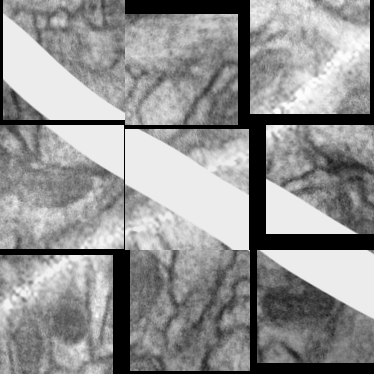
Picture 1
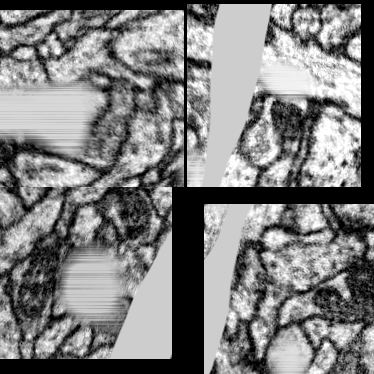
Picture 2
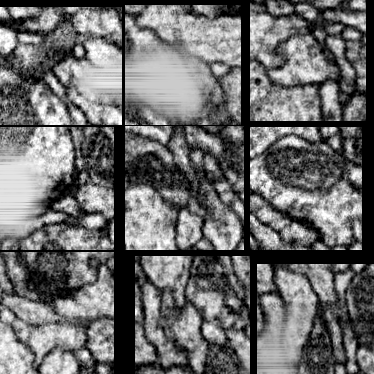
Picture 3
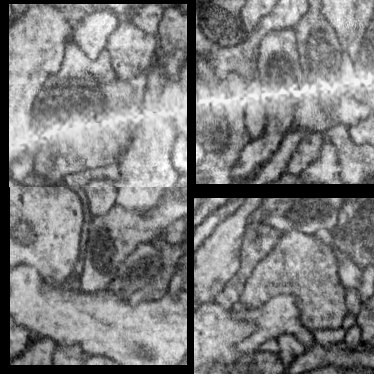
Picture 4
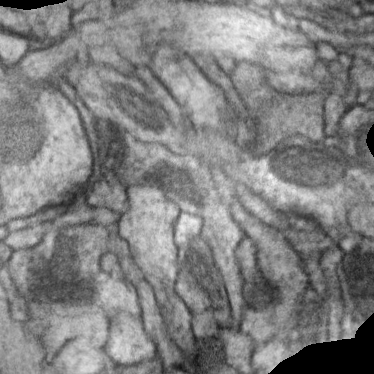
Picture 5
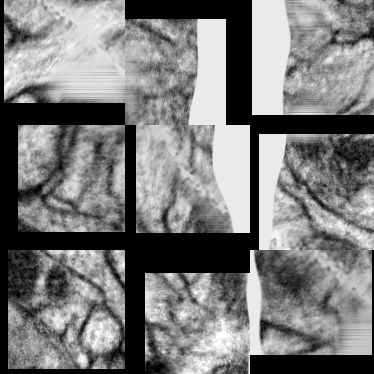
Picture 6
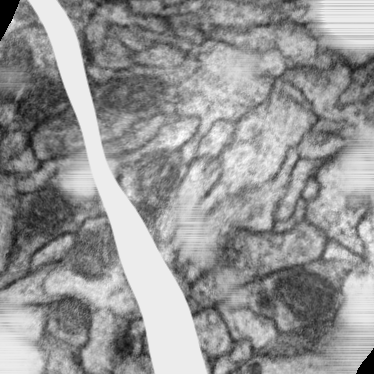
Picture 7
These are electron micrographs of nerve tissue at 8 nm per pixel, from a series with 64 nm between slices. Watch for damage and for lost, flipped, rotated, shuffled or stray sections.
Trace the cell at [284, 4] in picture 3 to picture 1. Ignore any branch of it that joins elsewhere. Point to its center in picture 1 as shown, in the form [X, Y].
[92, 8]

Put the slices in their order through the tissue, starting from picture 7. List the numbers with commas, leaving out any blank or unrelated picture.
7, 6, 2, 4, 1, 5, 3

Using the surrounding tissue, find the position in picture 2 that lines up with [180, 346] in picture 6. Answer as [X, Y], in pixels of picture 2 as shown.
[230, 337]

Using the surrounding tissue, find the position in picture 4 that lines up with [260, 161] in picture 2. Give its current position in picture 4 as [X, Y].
[117, 218]

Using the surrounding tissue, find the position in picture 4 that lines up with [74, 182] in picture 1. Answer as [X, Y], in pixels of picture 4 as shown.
[292, 218]

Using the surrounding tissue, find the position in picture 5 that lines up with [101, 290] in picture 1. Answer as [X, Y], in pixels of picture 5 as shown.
[228, 265]

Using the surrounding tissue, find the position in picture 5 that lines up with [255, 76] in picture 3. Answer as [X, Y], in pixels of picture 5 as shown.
[260, 78]

